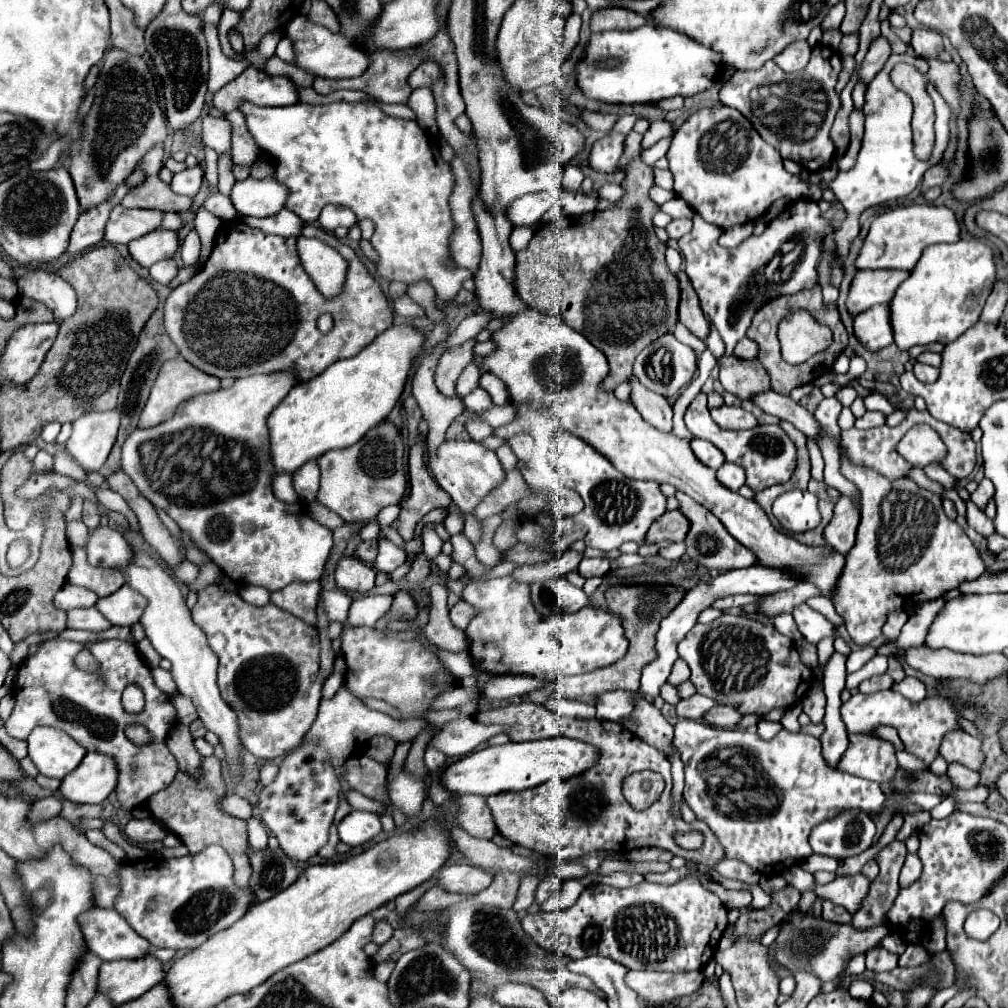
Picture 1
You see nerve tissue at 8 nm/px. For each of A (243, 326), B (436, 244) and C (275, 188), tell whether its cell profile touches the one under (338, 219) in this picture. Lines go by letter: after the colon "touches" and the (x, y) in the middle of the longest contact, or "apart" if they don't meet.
A: touches (327, 230)
B: touches (340, 205)
C: apart

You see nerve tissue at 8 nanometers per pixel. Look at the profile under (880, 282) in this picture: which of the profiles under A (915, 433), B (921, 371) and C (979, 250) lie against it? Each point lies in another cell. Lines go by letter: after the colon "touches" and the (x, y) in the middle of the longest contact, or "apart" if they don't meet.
A: apart
B: apart
C: touches (898, 286)

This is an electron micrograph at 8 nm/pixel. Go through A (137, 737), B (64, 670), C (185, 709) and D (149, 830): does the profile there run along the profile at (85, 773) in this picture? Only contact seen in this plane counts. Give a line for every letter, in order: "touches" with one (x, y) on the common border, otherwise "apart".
A: apart
B: touches (112, 759)
C: apart
D: apart

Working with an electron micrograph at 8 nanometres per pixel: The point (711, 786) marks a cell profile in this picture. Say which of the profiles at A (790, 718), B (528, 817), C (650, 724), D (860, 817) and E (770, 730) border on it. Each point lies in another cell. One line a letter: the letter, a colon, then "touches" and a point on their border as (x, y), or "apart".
A: touches (790, 730)
B: touches (713, 834)
C: touches (672, 736)
D: touches (830, 819)
E: touches (762, 738)

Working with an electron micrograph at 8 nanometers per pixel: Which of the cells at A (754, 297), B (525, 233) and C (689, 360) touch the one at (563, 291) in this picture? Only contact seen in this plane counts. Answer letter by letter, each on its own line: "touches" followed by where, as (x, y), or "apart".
A: touches (682, 257)
B: touches (527, 243)
C: touches (647, 346)

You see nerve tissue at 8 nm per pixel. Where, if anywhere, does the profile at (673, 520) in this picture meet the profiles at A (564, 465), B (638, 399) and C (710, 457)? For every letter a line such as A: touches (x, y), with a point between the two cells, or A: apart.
A: touches (651, 525)
B: apart
C: apart

